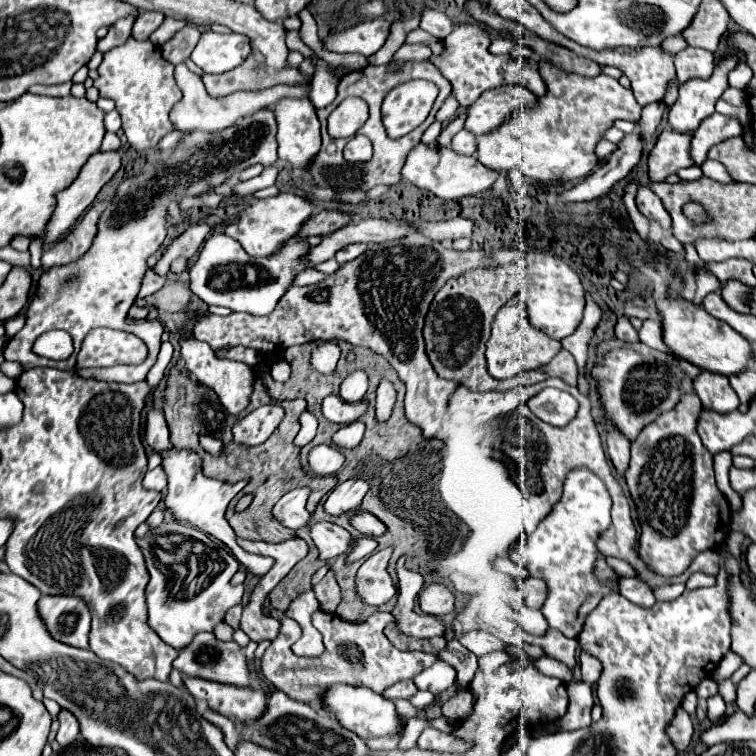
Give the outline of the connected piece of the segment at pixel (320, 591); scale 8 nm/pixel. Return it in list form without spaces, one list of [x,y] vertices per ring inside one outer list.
[[[331,569],[318,583],[318,586],[314,586],[314,592],[316,592],[316,598],[320,602],[320,608],[332,614],[340,602],[340,588],[338,588],[335,574]]]

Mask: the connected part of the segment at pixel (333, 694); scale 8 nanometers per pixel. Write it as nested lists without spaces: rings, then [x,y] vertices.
[[[344,684],[332,686],[324,696],[324,708],[328,712],[334,712],[340,720],[340,724],[352,732],[356,732],[360,738],[378,738],[378,736],[392,736],[402,732],[404,720],[400,720],[394,702],[386,700],[384,696],[368,690],[368,688],[352,688]]]

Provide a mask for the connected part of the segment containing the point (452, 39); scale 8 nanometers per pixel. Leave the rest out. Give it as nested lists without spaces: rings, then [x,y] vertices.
[[[458,24],[458,26],[454,26],[452,34],[444,42],[446,42],[446,52],[438,58],[432,56],[430,62],[436,64],[442,70],[442,74],[452,82],[452,90],[454,90],[454,94],[456,94],[462,108],[472,106],[480,98],[482,92],[486,92],[490,88],[496,88],[496,86],[504,86],[504,84],[526,86],[536,96],[546,94],[546,84],[540,76],[538,62],[512,58],[510,54],[508,56],[490,54],[490,50],[488,50],[490,38],[476,24]]]

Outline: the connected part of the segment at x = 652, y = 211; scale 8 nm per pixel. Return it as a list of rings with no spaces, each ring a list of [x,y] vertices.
[[[640,186],[640,188],[638,188],[636,204],[638,204],[638,210],[640,210],[648,220],[658,222],[664,230],[670,230],[670,228],[672,228],[670,216],[668,216],[668,212],[666,212],[666,208],[662,206],[662,200],[660,200],[648,186]]]

